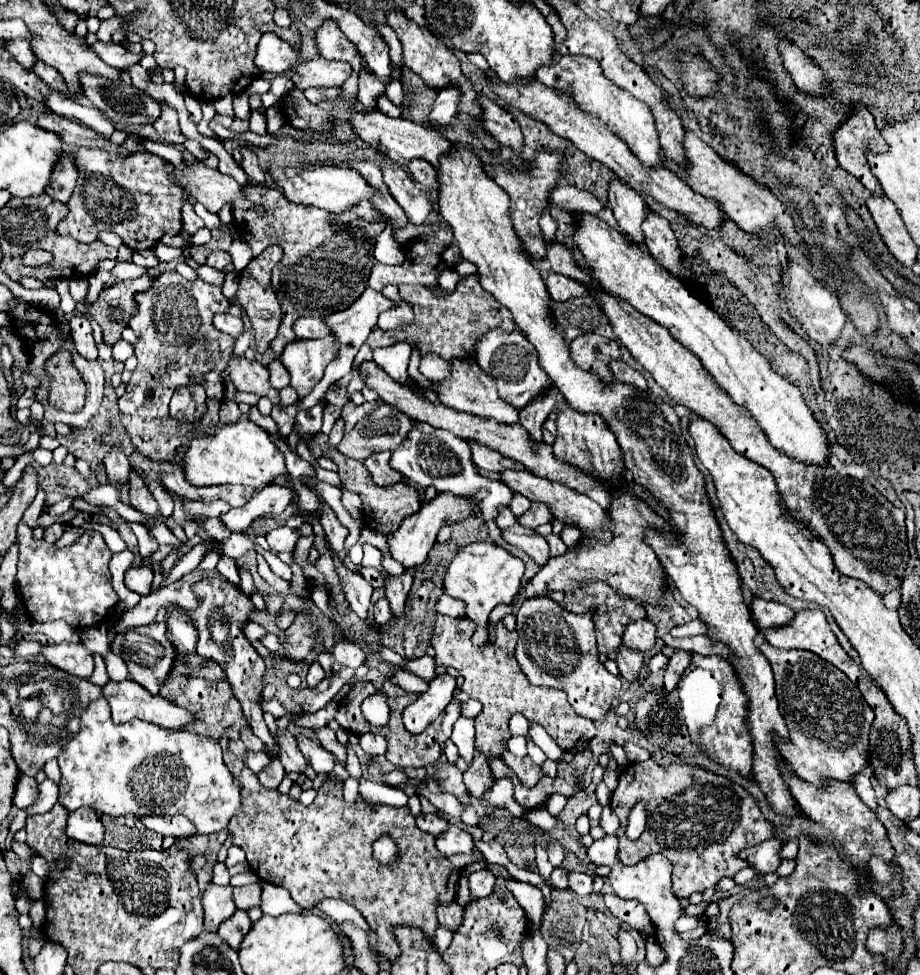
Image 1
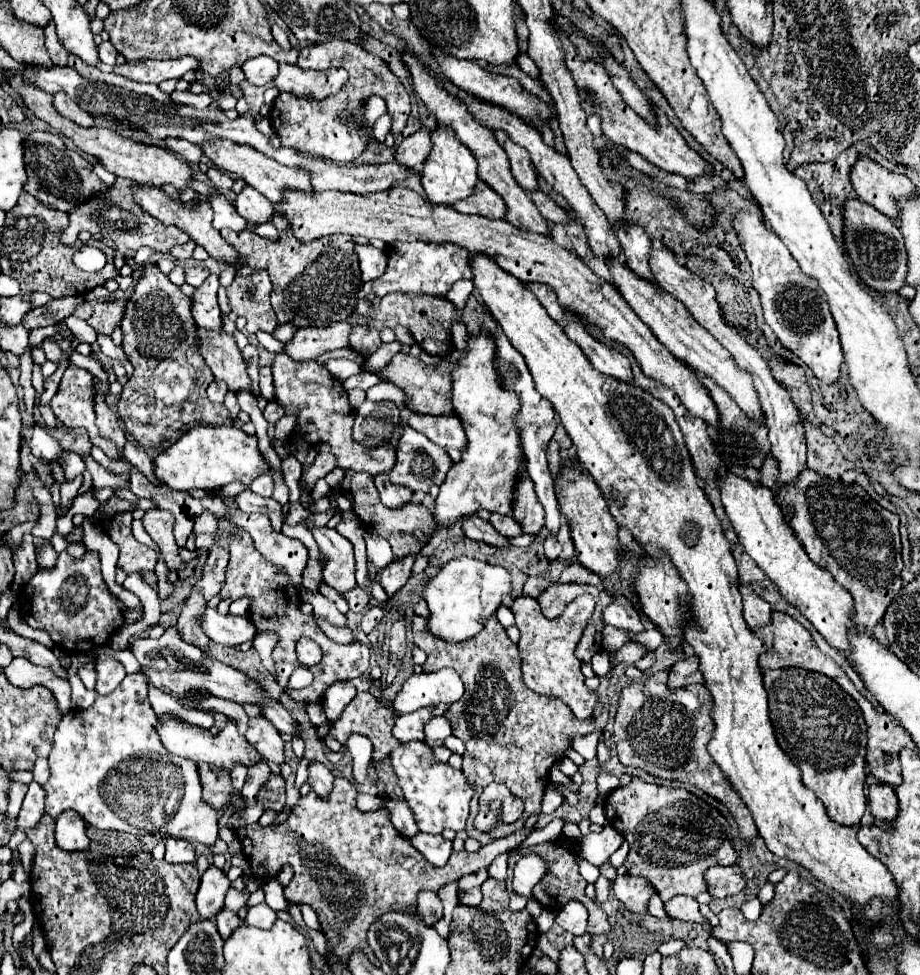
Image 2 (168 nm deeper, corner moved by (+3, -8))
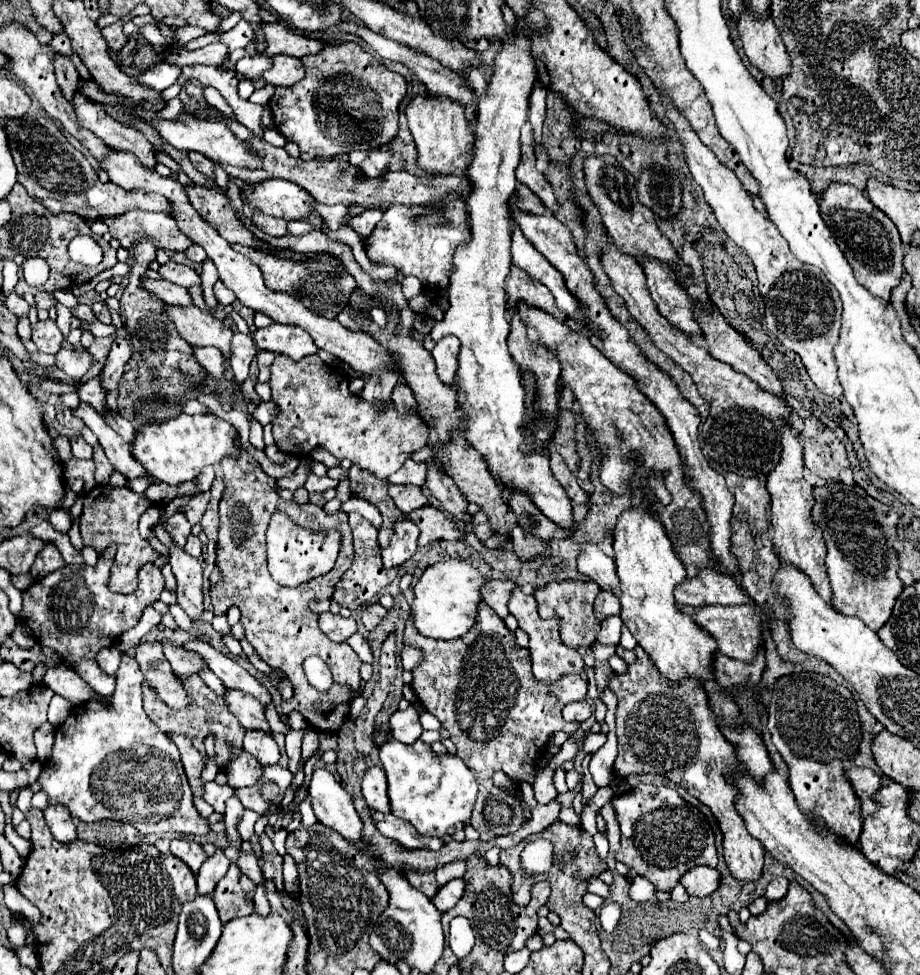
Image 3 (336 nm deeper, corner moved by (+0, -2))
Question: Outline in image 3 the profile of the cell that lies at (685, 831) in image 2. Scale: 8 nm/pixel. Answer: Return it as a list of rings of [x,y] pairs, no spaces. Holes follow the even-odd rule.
[[[640,782],[630,792],[614,796],[612,804],[622,832],[622,848],[618,850],[616,860],[634,868],[640,876],[650,880],[656,890],[670,892],[684,872],[698,864],[718,864],[716,838],[708,818],[676,790]]]

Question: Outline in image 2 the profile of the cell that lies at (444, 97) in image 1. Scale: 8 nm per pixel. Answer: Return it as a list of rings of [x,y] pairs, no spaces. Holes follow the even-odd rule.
[[[421,128],[415,134],[411,134],[409,138],[405,138],[393,152],[393,158],[397,164],[411,168],[411,170],[419,170],[419,166],[425,162],[427,154],[431,150],[431,140],[429,140],[429,130]]]

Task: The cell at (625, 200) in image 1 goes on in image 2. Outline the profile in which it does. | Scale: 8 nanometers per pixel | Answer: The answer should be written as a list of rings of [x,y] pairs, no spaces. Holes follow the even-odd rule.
[[[627,224],[625,228],[615,228],[615,236],[621,242],[623,254],[625,254],[625,264],[635,270],[645,280],[653,280],[651,270],[649,270],[649,254],[651,254],[651,240],[645,234],[641,226]]]

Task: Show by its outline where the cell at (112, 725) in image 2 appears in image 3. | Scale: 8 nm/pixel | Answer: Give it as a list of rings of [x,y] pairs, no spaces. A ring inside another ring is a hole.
[[[124,654],[114,694],[104,700],[90,700],[78,710],[72,708],[64,724],[54,730],[52,756],[44,764],[38,784],[48,794],[48,804],[64,804],[82,822],[110,818],[132,824],[140,834],[208,834],[208,818],[192,802],[176,744],[144,712],[142,682],[140,666]]]

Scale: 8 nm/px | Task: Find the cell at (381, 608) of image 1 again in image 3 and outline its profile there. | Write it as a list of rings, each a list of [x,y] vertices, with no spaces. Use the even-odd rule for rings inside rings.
[[[378,602],[366,606],[364,612],[362,612],[362,622],[364,622],[366,630],[374,630],[380,624],[380,620],[386,616],[386,612],[388,610],[382,604],[378,604]]]

